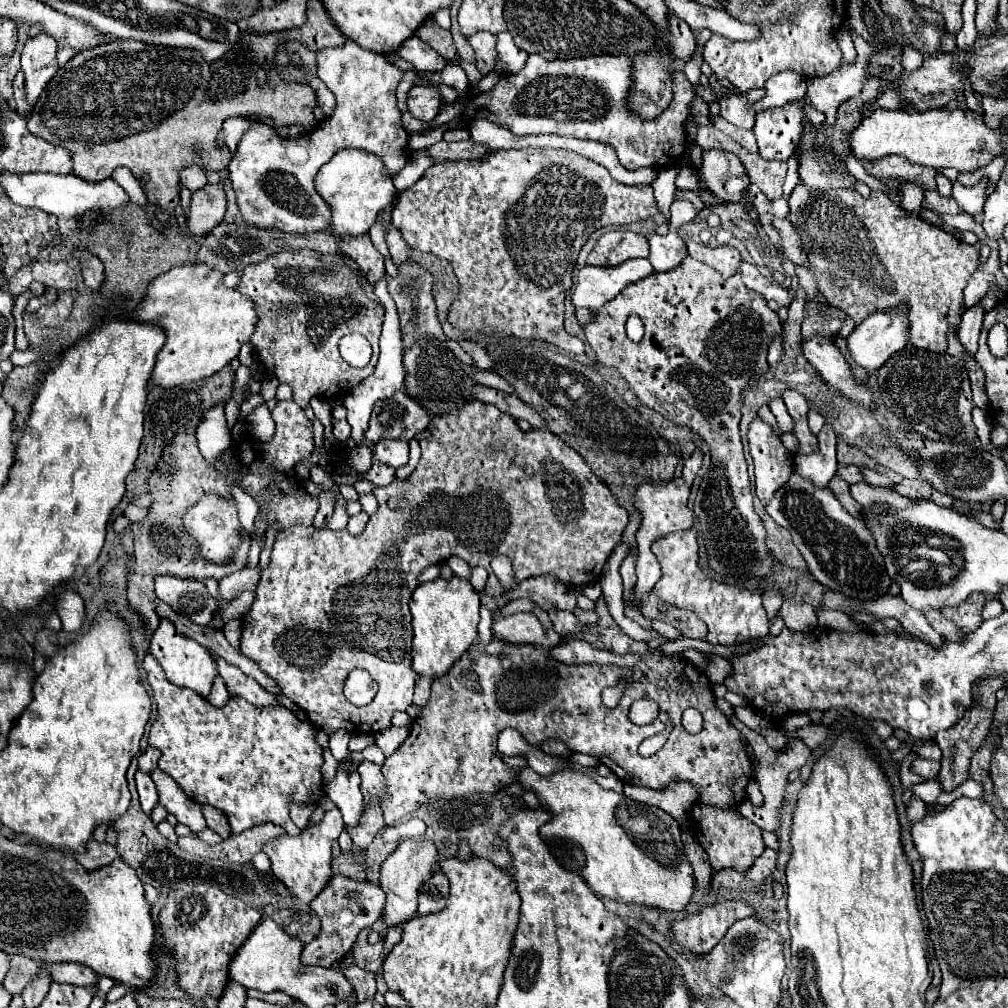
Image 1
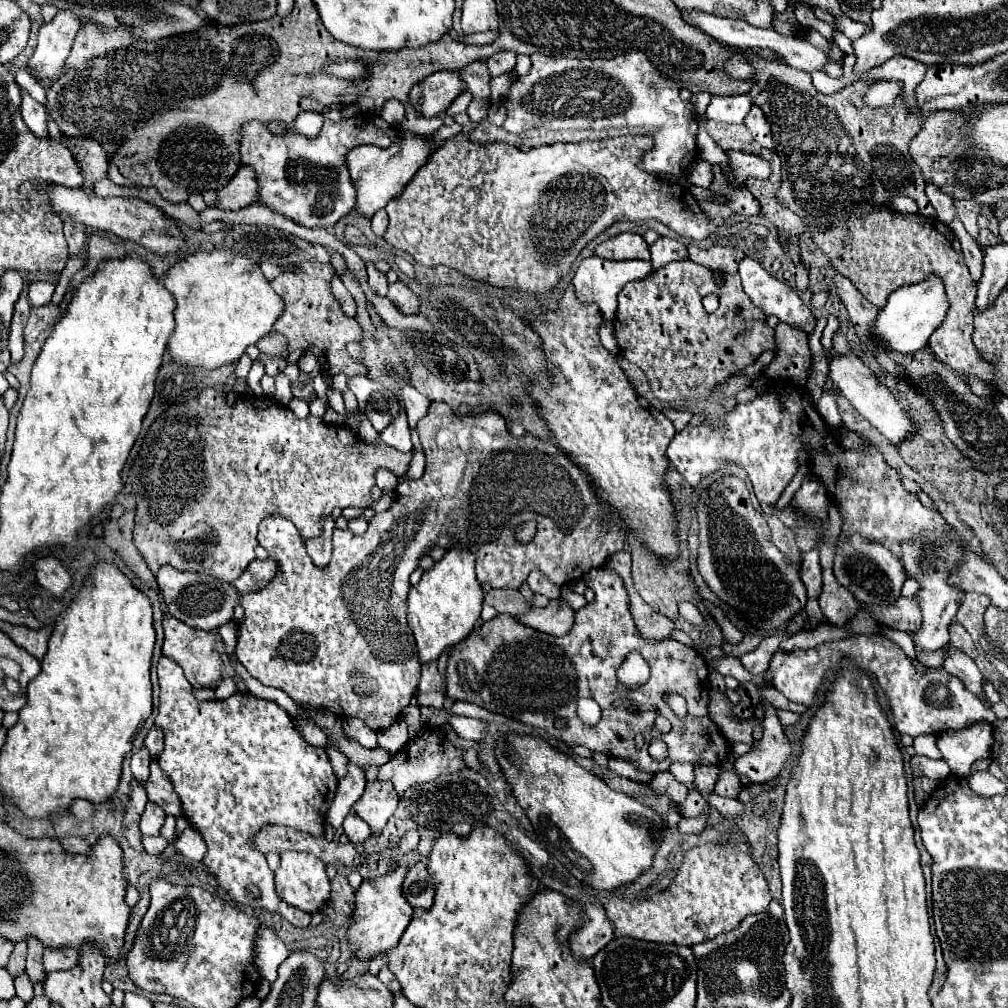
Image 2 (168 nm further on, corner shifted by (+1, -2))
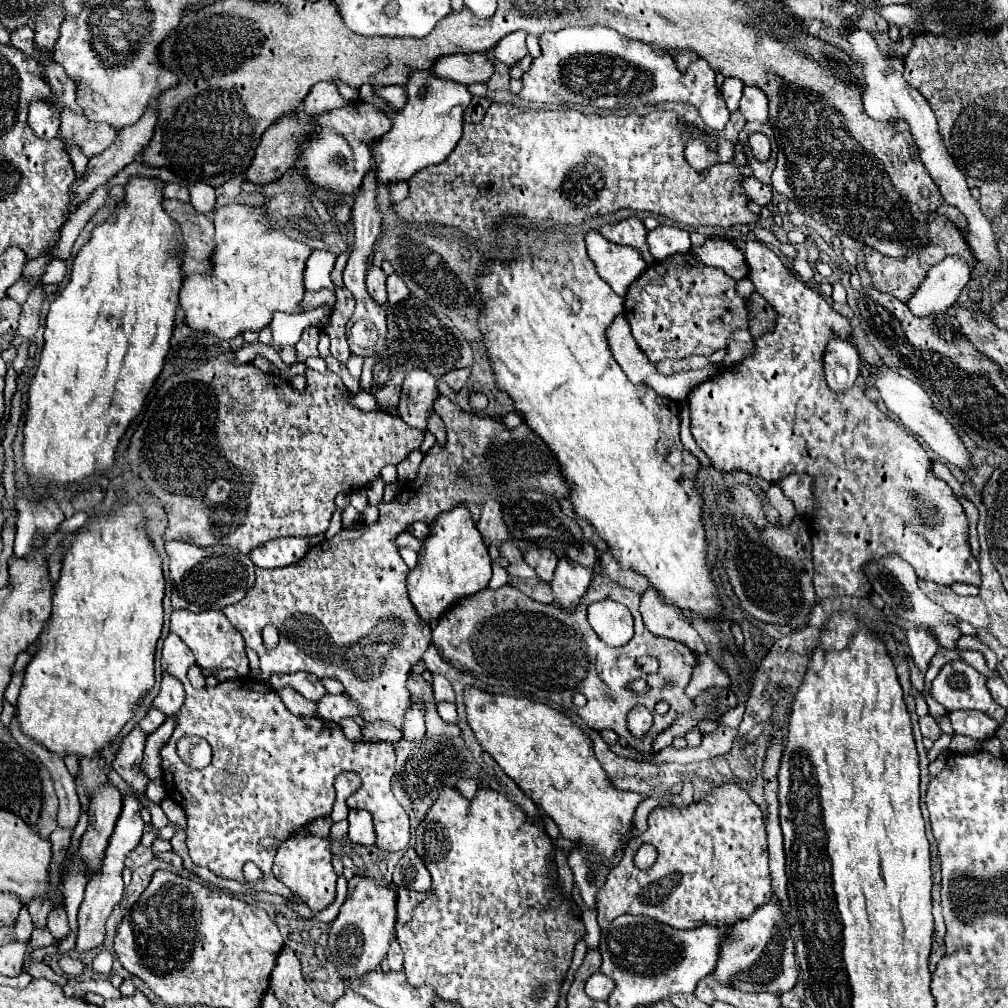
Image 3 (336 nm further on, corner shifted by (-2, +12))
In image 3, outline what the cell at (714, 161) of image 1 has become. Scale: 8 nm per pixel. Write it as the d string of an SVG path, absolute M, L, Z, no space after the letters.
M756 132L750 136L750 150L760 162L766 162L770 158L770 140L764 134Z

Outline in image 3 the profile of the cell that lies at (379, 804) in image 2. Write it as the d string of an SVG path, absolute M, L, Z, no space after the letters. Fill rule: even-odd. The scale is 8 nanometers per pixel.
M168 634L162 648L162 668L170 676L178 678L186 688L186 702L180 708L180 722L174 728L172 738L162 748L162 768L164 768L164 786L168 792L168 798L178 802L188 820L186 828L186 846L190 850L190 858L196 866L210 868L216 876L236 880L244 884L252 892L268 892L274 896L282 896L284 900L292 900L298 904L304 904L300 896L290 892L280 880L274 880L272 876L272 860L276 850L262 848L260 840L266 836L274 836L278 840L290 838L294 828L302 828L308 822L316 818L330 816L332 804L336 800L334 780L336 776L344 772L354 772L360 776L362 786L348 796L348 808L364 808L374 816L374 828L376 828L376 844L386 852L396 852L408 846L410 840L410 822L404 812L404 808L398 804L398 800L392 794L392 776L396 766L396 754L394 746L390 742L348 742L340 730L338 724L326 722L322 718L298 718L284 708L282 698L276 690L272 690L268 684L254 680L250 676L236 678L228 682L220 682L216 688L202 688L196 690L188 682L186 676L186 661L195 661L190 648L176 636ZM182 736L200 736L204 738L214 752L214 760L210 766L202 770L194 770L188 764L182 762L182 758L176 752L176 742ZM246 862L254 862L264 872L264 878L256 884L246 884L242 876L242 866Z

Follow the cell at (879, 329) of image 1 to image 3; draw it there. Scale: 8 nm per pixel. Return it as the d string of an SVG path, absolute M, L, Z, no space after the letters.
M946 256L928 268L924 280L906 300L914 316L934 316L948 312L970 280L970 268L960 256Z

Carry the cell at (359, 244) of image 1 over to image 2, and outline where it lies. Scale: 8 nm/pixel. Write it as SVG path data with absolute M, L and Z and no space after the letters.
M367 264L367 282L369 282L369 288L373 294L377 296L385 296L387 294L387 278L385 274L381 274L375 264Z

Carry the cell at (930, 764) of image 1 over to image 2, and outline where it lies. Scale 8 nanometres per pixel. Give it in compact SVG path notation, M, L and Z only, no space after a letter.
M975 722L961 730L947 730L937 740L943 758L957 776L969 776L973 762L989 758L991 744L993 726L989 722Z

